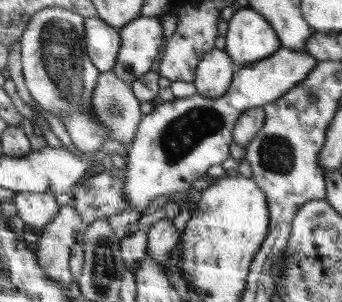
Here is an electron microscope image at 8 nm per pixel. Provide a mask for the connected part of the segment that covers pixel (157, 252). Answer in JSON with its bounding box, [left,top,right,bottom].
[146,214,179,263]

